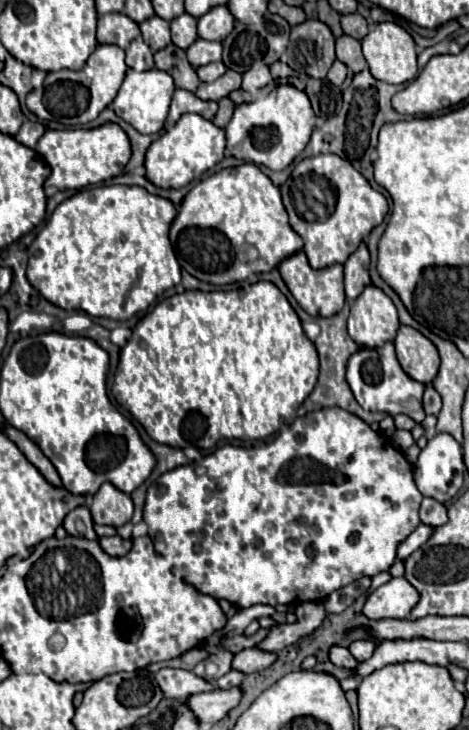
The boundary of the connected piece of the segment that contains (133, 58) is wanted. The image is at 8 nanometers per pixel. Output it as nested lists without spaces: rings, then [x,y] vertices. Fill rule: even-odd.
[[[133,40],[127,46],[127,66],[133,70],[151,70],[153,68],[153,52],[143,40]]]

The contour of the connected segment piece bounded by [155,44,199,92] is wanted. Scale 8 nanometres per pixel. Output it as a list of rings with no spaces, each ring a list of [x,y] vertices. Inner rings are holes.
[[[167,44],[163,50],[155,52],[155,66],[173,76],[177,88],[185,88],[195,92],[199,86],[199,78],[195,68],[189,64],[185,50],[175,44]]]

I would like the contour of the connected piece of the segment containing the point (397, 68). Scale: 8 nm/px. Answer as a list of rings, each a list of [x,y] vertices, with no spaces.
[[[395,22],[377,24],[361,40],[361,46],[363,46],[363,54],[365,54],[365,60],[367,60],[367,66],[369,66],[371,74],[377,80],[383,80],[383,82],[389,82],[389,84],[403,84],[403,82],[409,82],[409,80],[413,80],[417,76],[415,42],[409,36],[409,32],[403,30],[399,24],[395,24]]]

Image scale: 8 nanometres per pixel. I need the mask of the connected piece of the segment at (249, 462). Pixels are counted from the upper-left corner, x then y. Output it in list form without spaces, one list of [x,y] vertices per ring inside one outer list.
[[[331,406],[321,408],[315,412],[307,412],[305,416],[297,418],[293,424],[281,428],[277,434],[277,440],[267,440],[261,446],[253,448],[239,448],[239,446],[223,446],[217,448],[213,454],[205,456],[197,464],[179,466],[171,472],[165,472],[147,492],[145,500],[145,512],[143,520],[149,526],[149,538],[153,538],[155,550],[171,562],[173,570],[181,574],[191,586],[195,586],[199,592],[209,594],[217,600],[225,598],[241,608],[249,608],[253,604],[287,604],[293,606],[307,600],[325,600],[331,592],[339,590],[341,586],[355,582],[361,576],[375,576],[379,572],[389,570],[393,560],[397,558],[397,546],[421,524],[419,520],[419,504],[423,500],[423,494],[417,490],[413,482],[413,466],[407,462],[407,458],[391,444],[389,438],[375,432],[369,424],[365,424],[355,414]]]

